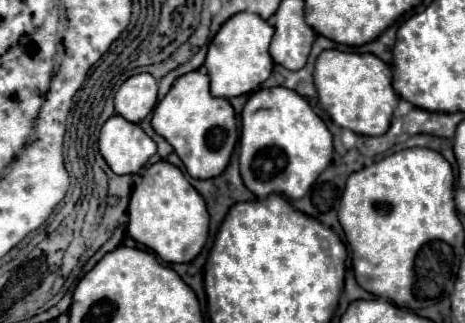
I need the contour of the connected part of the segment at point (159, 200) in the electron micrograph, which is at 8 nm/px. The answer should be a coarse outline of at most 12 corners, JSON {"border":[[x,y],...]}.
{"border":[[167,161],[129,203],[129,235],[189,263],[209,235],[203,197]]}

